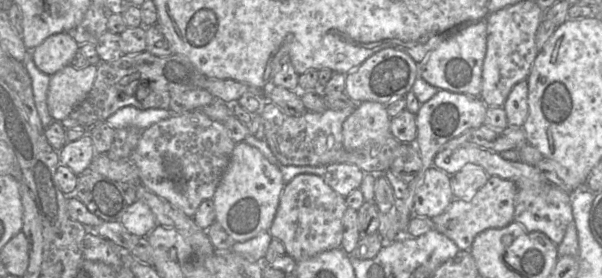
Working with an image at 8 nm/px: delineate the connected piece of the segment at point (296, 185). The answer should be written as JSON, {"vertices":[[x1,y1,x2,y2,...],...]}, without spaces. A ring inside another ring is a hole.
{"vertices":[[300,174,285,184,269,233,283,243,287,255,297,262,303,261,341,247,343,217,347,208,345,197,335,192,322,177]]}

